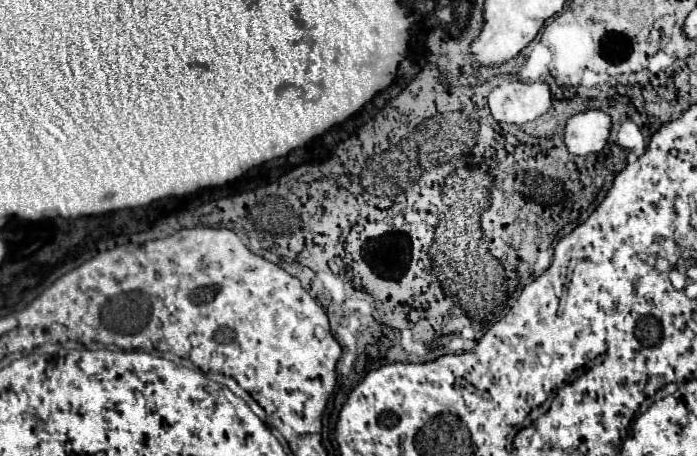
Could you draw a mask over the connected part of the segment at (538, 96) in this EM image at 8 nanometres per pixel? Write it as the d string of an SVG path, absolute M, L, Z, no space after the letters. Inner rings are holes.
M503 82L489 94L489 110L497 122L525 124L546 113L553 102L545 82Z

